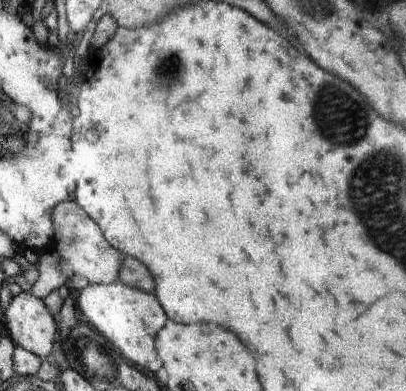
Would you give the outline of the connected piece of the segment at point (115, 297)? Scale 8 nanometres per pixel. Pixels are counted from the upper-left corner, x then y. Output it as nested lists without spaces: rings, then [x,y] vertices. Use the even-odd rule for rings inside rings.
[[[119,281],[112,284],[88,283],[79,290],[76,301],[82,320],[109,339],[138,370],[156,375],[156,371],[163,367],[162,359],[156,353],[155,340],[168,318],[154,294],[123,285]]]

